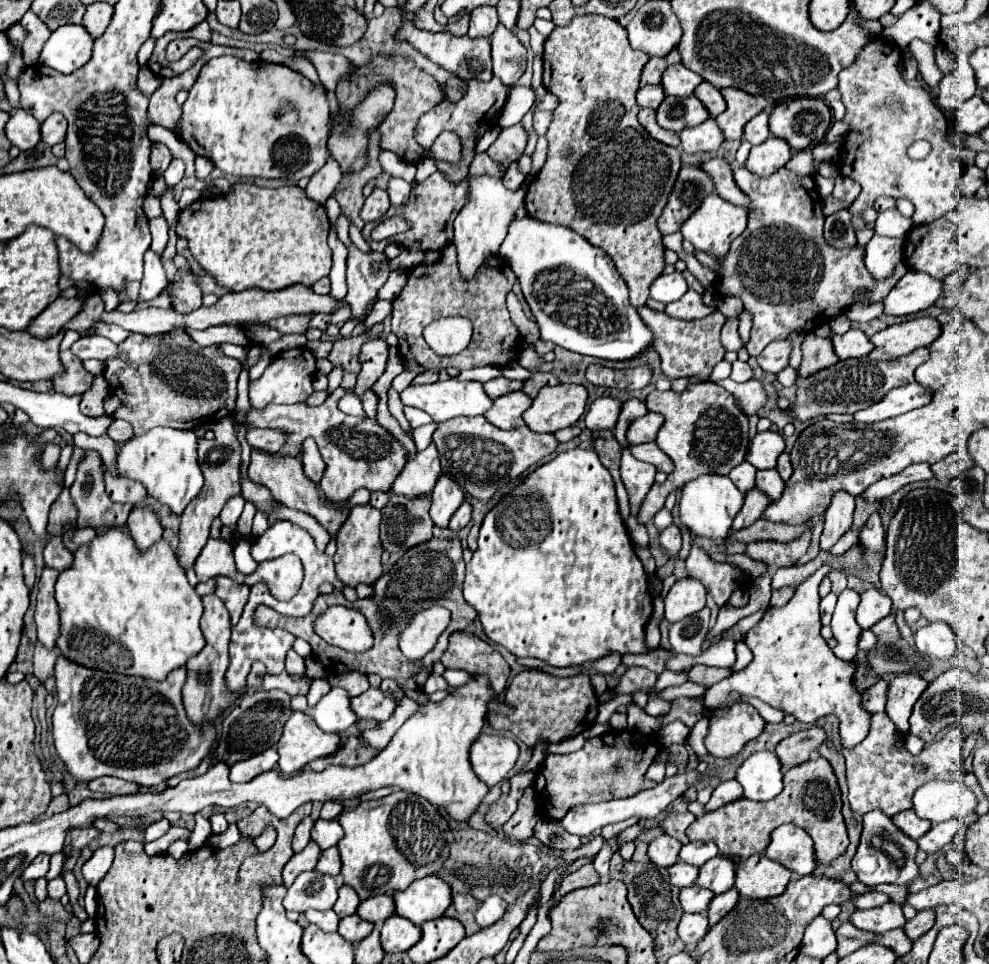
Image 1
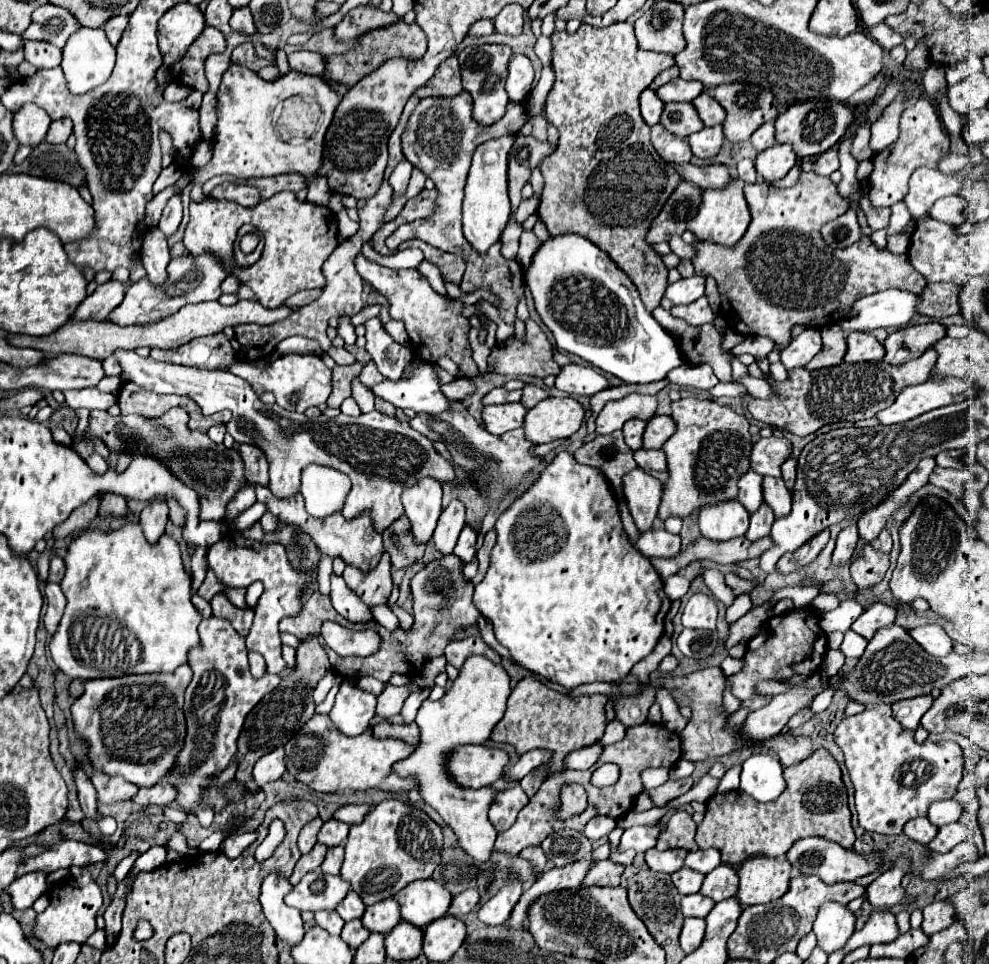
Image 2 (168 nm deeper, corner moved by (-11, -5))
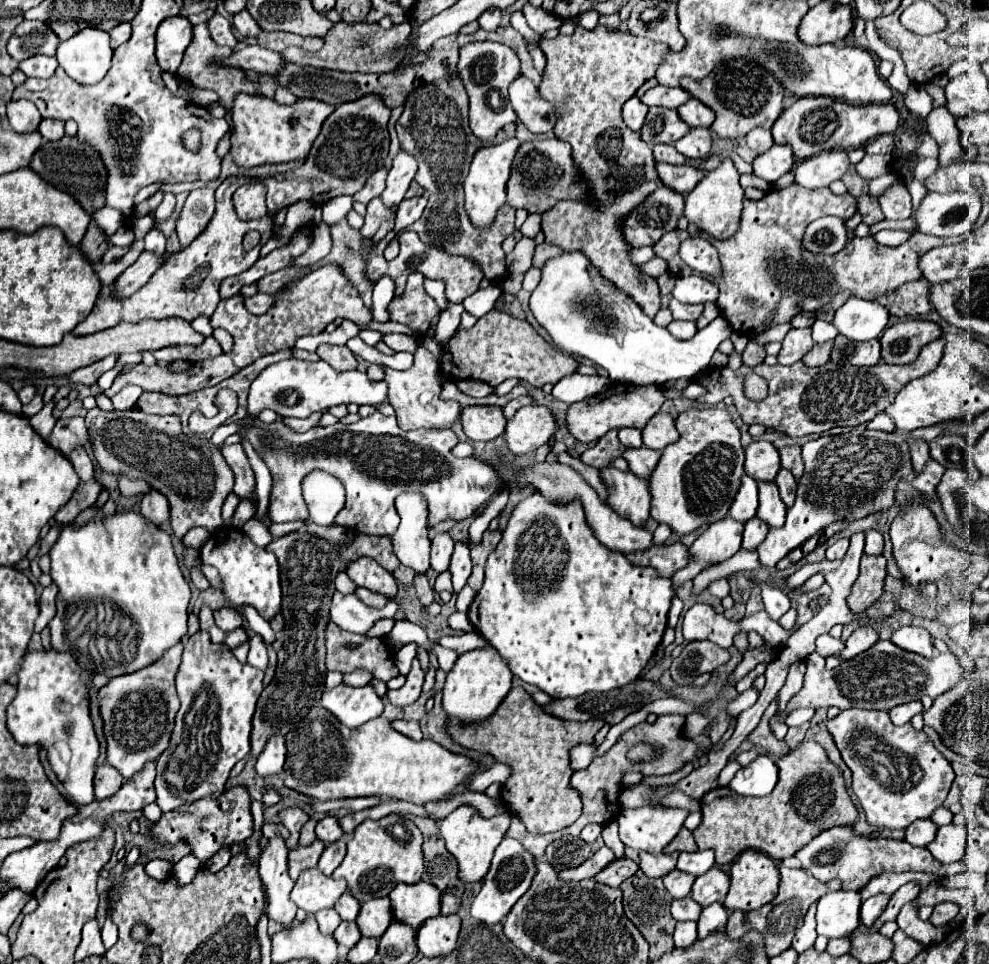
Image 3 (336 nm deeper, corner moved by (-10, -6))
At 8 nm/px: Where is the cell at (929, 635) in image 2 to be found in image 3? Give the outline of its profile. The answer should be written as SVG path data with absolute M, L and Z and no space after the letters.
M916 625L902 627L892 635L892 643L904 647L906 651L918 653L922 657L934 657L932 635L924 627L916 627Z

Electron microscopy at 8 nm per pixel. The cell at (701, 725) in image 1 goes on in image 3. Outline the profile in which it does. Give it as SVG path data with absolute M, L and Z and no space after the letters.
M751 687L744 693L740 694L736 699L730 701L726 706L726 711L730 716L737 717L744 710L752 707L758 700L759 693Z

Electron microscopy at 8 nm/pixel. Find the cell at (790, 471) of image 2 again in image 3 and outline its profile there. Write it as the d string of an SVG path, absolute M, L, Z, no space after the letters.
M780 469L778 477L776 477L776 485L780 489L780 497L786 503L786 507L790 507L796 499L796 479L788 469Z

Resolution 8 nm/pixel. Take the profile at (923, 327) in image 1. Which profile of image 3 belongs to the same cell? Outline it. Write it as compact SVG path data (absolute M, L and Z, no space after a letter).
M908 319L898 325L888 327L884 331L880 343L882 343L882 359L890 365L908 365L912 363L920 349L942 337L940 325L934 321L924 319Z

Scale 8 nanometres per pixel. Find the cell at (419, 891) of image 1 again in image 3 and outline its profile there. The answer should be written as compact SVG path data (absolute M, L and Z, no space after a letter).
M426 881L414 885L398 883L390 893L394 919L418 929L426 919L440 915L440 897L442 893Z

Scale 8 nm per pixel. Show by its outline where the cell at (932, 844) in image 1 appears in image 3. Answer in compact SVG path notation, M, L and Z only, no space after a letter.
M944 825L938 827L936 839L928 845L928 851L940 863L954 863L962 857L966 845L966 827L964 825Z

